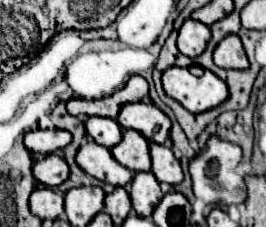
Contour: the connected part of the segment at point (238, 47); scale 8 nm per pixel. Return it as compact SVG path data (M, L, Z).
M230 34L216 46L214 64L220 66L220 68L226 68L226 70L246 70L246 68L250 68L250 62L246 58L246 52L244 52L238 36Z

